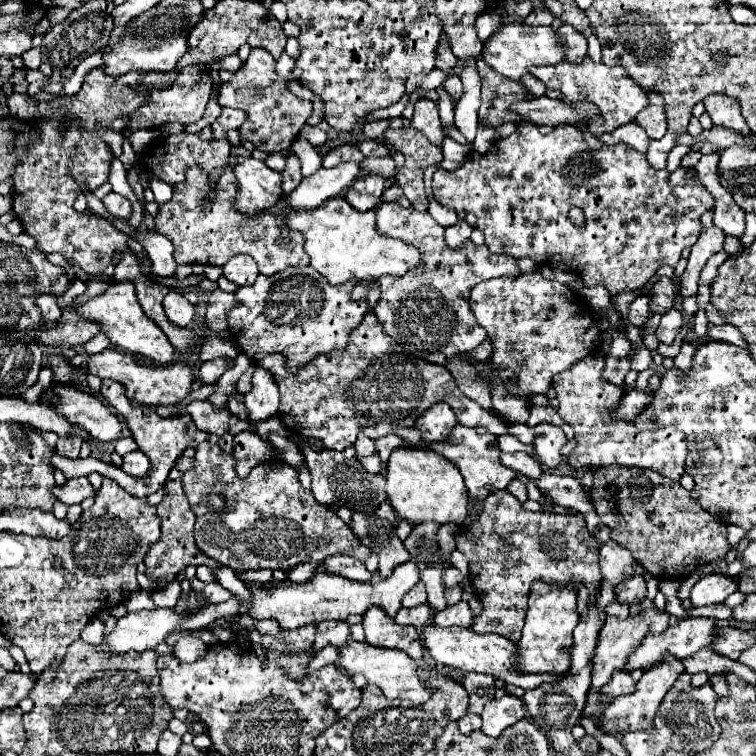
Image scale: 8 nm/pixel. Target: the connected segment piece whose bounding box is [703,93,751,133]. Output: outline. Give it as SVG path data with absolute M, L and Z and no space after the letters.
M717 93L717 95L705 97L703 105L705 105L709 117L713 119L713 125L729 127L729 129L735 129L737 133L751 133L749 125L745 123L745 119L741 115L741 105L737 103L735 97Z

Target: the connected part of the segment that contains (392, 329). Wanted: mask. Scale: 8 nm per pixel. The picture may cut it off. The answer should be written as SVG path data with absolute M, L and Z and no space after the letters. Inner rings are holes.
M381 203L377 207L377 233L415 245L421 253L421 263L403 277L381 279L381 291L383 287L385 291L375 307L375 315L383 331L405 347L405 353L437 365L445 365L445 361L455 355L471 353L485 341L485 331L477 325L469 309L469 289L493 277L507 275L515 279L521 275L515 257L489 253L487 245L467 241L461 249L449 249L443 231L445 229L427 211L405 209L399 203Z

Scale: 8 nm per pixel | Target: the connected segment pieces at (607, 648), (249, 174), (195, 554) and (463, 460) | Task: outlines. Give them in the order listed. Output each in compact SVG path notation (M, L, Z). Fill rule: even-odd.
M657 609L653 611L645 611L643 617L635 615L635 617L627 617L625 621L621 619L615 619L615 617L607 617L605 619L605 625L603 629L599 631L599 637L597 637L597 643L595 643L595 653L593 653L593 671L591 671L591 687L589 687L589 693L587 693L587 705L583 709L583 717L589 717L593 721L597 721L603 713L603 693L601 693L601 687L605 683L609 683L611 679L611 673L613 669L623 669L623 665L627 663L629 655L637 649L637 645L643 641L645 635L649 633L661 633L661 629L667 629L667 623L669 621L669 613L659 613Z
M237 157L233 165L237 195L235 209L239 213L257 213L273 207L281 199L281 175L253 157Z
M177 467L171 469L163 487L163 500L156 506L157 517L161 519L163 533L161 533L161 541L151 545L149 553L145 555L145 565L147 565L145 575L151 577L151 579L161 579L165 575L167 581L173 581L189 565L195 565L195 567L197 565L207 565L211 569L223 567L223 565L217 565L217 561L213 561L211 557L205 557L195 545L195 539L193 539L195 515L193 515L193 511L191 511L191 507L187 503L187 497L183 495L182 477L183 473Z
M457 425L445 441L431 443L430 445L422 443L422 448L431 449L431 451L443 455L445 459L449 459L453 465L457 465L457 469L461 471L461 475L465 479L465 485L469 489L469 497L473 501L481 501L489 493L493 493L497 489L505 489L509 485L509 481L515 479L515 471L509 469L509 467L503 467L499 457L497 457L497 451L499 451L497 437L493 437L485 429L469 429L469 427Z

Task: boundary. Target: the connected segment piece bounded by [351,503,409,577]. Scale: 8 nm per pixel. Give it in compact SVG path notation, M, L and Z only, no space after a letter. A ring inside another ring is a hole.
M381 503L373 513L353 513L351 515L353 533L379 557L379 573L387 577L393 567L405 563L409 553L403 547L403 541L397 537L397 515L389 503Z

